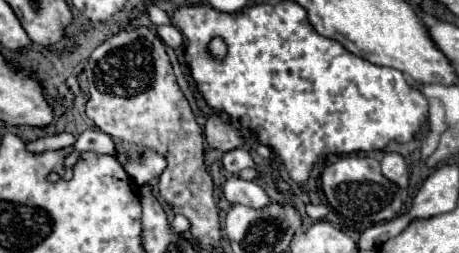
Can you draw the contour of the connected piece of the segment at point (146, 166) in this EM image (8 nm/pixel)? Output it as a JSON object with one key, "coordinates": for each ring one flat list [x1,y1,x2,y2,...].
{"coordinates":[[153,151,143,153,139,161,133,161,125,153,119,153,119,161,121,161,123,169,127,171,127,175,131,175,131,179,137,185,145,185,149,179,155,179,167,165,165,159]]}

